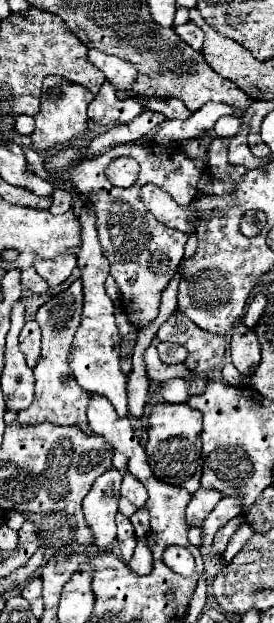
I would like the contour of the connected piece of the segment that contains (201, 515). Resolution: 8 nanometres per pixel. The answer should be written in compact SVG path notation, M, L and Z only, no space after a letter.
M199 489L187 505L187 523L193 527L203 527L205 517L215 509L215 505L221 501L221 497L223 495L219 495L217 491Z

